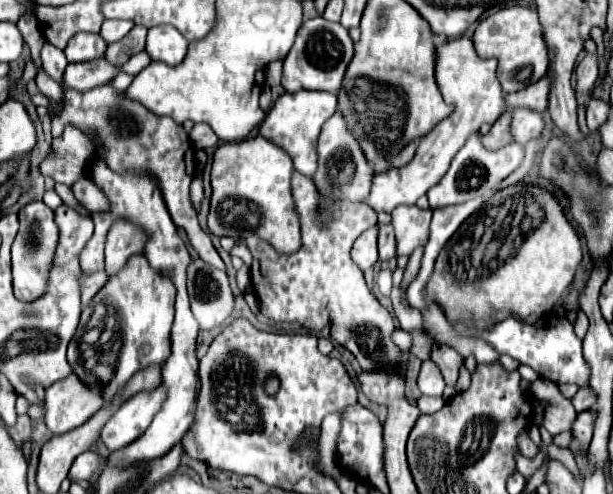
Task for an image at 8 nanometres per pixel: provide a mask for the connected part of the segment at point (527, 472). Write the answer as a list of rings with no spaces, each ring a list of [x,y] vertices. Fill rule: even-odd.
[[[515,452],[515,466],[517,466],[517,470],[525,476],[525,478],[529,478],[539,466],[541,466],[541,462],[543,462],[543,458],[545,458],[545,452],[539,452],[537,454],[537,458],[535,460],[527,460],[523,454],[519,454],[519,452]]]

